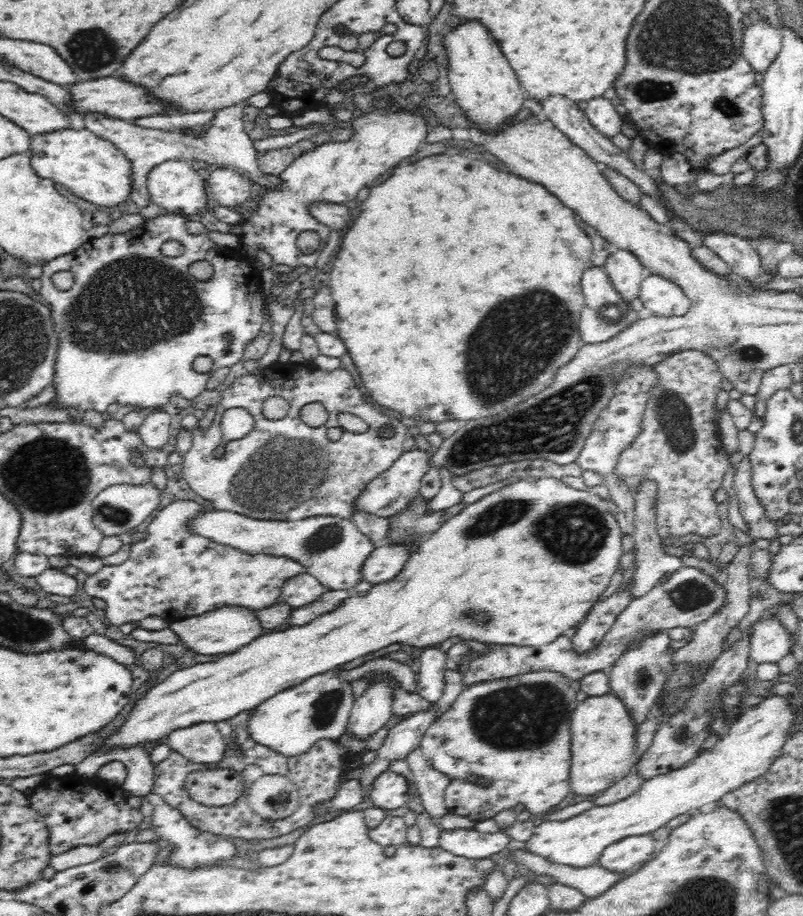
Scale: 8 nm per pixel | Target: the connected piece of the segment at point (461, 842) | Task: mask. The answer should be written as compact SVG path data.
M475 827L441 829L440 848L469 859L486 859L508 848L511 837L498 832L480 832Z

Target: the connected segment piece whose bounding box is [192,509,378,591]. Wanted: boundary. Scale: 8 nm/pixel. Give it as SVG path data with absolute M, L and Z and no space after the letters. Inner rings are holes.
M215 509L194 520L192 529L247 553L292 557L306 567L308 574L332 590L353 591L354 586L362 581L362 563L378 545L360 532L350 518L337 516L316 515L304 520L260 520L231 510Z

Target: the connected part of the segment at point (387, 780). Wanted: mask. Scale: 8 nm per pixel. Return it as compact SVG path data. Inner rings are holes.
M386 770L373 783L370 797L378 808L386 810L407 808L410 802L410 784L402 774Z

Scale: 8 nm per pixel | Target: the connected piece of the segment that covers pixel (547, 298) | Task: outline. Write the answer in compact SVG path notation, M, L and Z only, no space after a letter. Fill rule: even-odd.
M428 156L400 168L380 186L374 186L360 204L352 230L344 234L328 286L334 290L332 296L338 304L338 336L344 339L364 385L380 405L421 421L457 418L465 422L490 416L537 393L551 381L556 368L576 356L583 343L579 330L586 303L582 280L592 256L592 240L580 228L575 209L564 204L544 184L510 172L500 172L482 160L468 160L464 156Z

